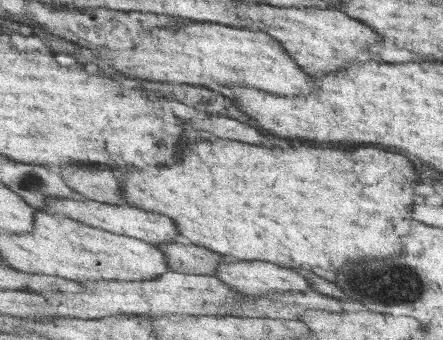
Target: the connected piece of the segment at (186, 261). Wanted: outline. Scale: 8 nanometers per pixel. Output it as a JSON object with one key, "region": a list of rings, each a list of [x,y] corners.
{"region":[[[186,241],[162,244],[158,249],[164,251],[171,271],[176,273],[214,276],[221,263],[231,260],[210,249],[194,247]]]}

